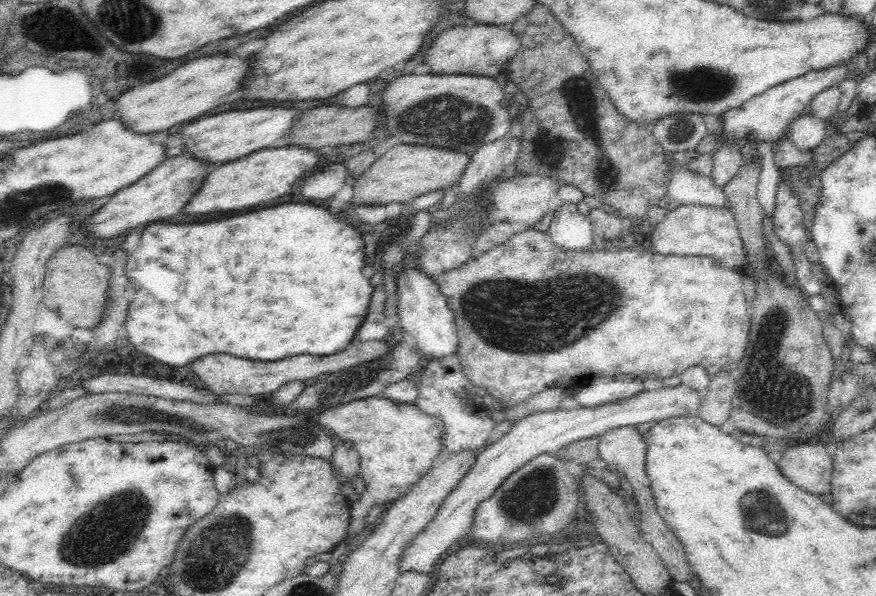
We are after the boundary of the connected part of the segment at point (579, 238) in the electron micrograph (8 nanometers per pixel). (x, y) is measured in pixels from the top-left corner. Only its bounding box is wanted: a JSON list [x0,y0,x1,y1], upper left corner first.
[546,202,598,252]

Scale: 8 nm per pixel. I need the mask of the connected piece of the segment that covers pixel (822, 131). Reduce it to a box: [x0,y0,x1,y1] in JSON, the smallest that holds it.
[785,113,829,151]

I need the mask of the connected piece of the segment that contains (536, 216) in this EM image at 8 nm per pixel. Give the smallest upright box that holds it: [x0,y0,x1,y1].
[493,175,560,227]

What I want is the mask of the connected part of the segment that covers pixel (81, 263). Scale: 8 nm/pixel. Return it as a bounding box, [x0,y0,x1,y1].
[42,244,109,329]

